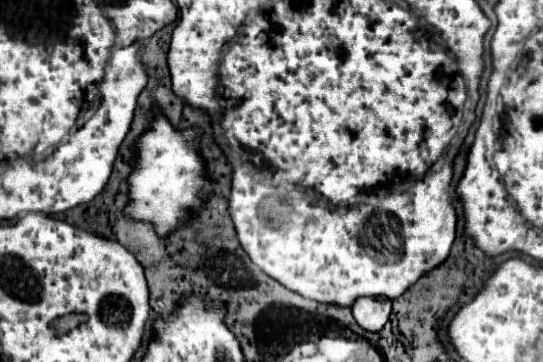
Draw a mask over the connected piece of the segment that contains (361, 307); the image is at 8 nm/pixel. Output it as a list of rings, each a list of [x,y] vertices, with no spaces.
[[[357,298],[353,304],[353,316],[357,324],[369,332],[379,332],[391,314],[389,298]]]

